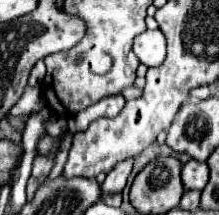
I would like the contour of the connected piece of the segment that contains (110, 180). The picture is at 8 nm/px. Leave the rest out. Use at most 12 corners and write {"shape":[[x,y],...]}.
{"shape":[[132,159],[118,163],[102,183],[102,197],[122,193]]}

